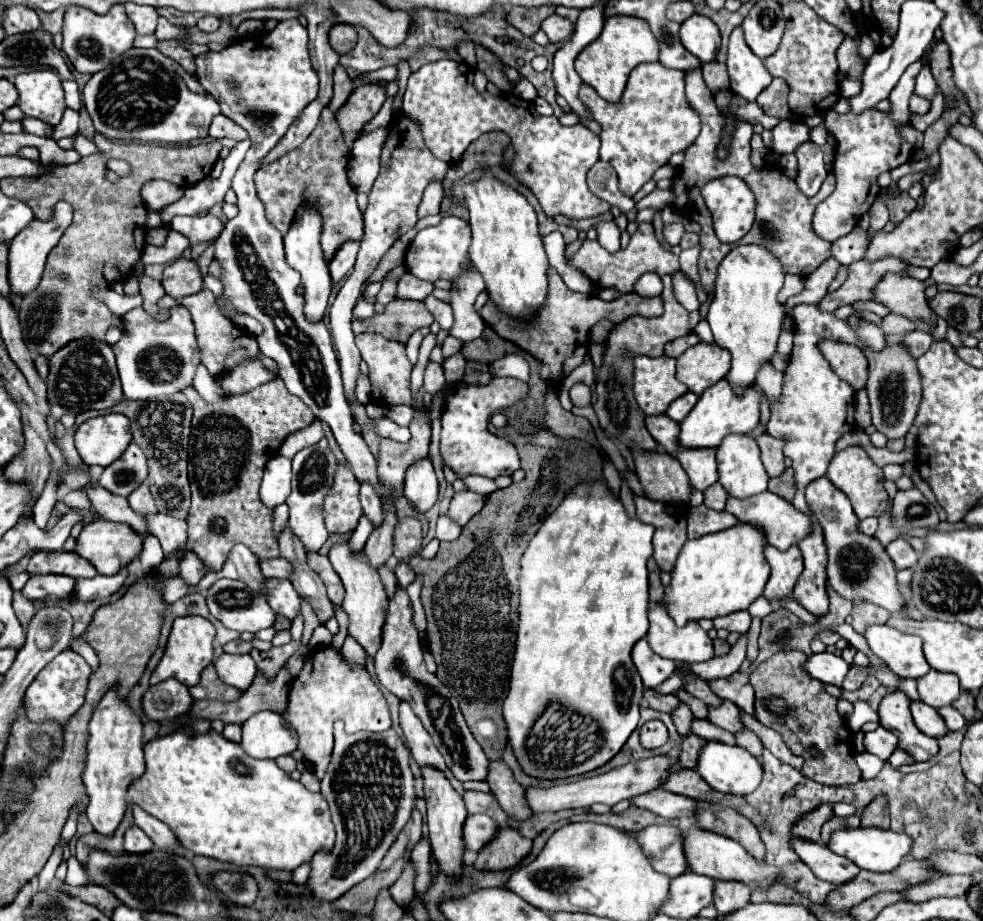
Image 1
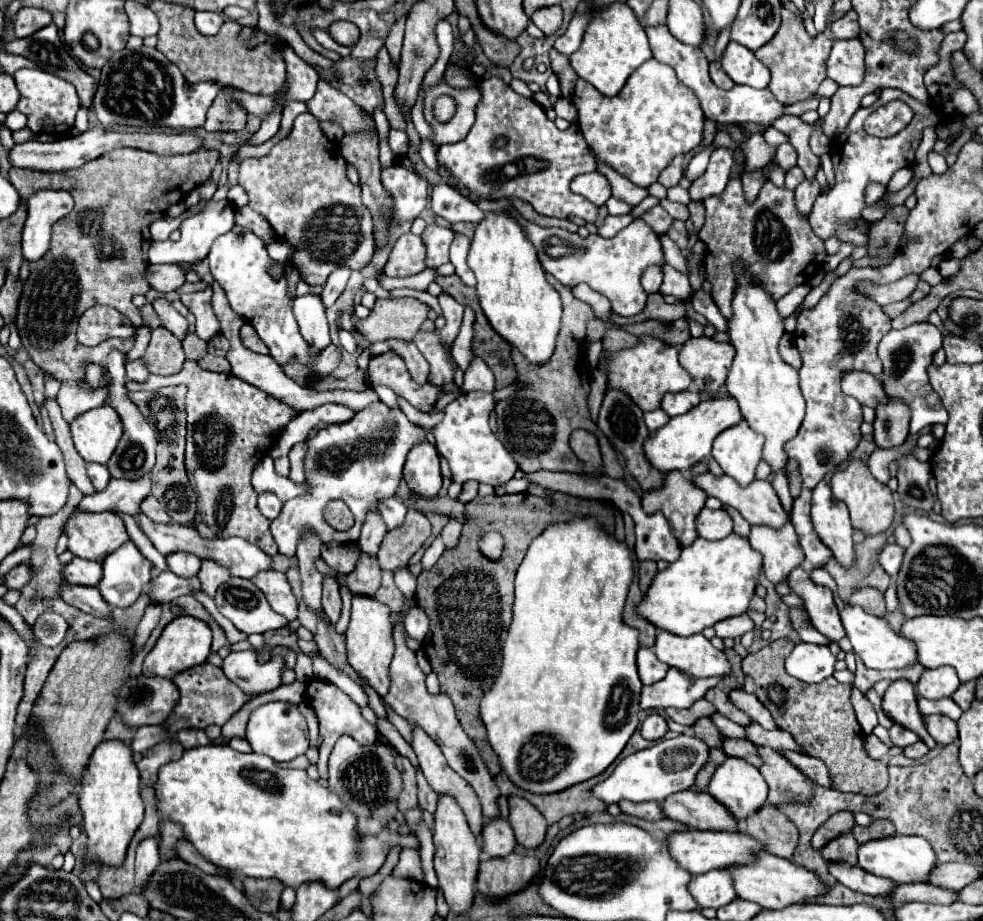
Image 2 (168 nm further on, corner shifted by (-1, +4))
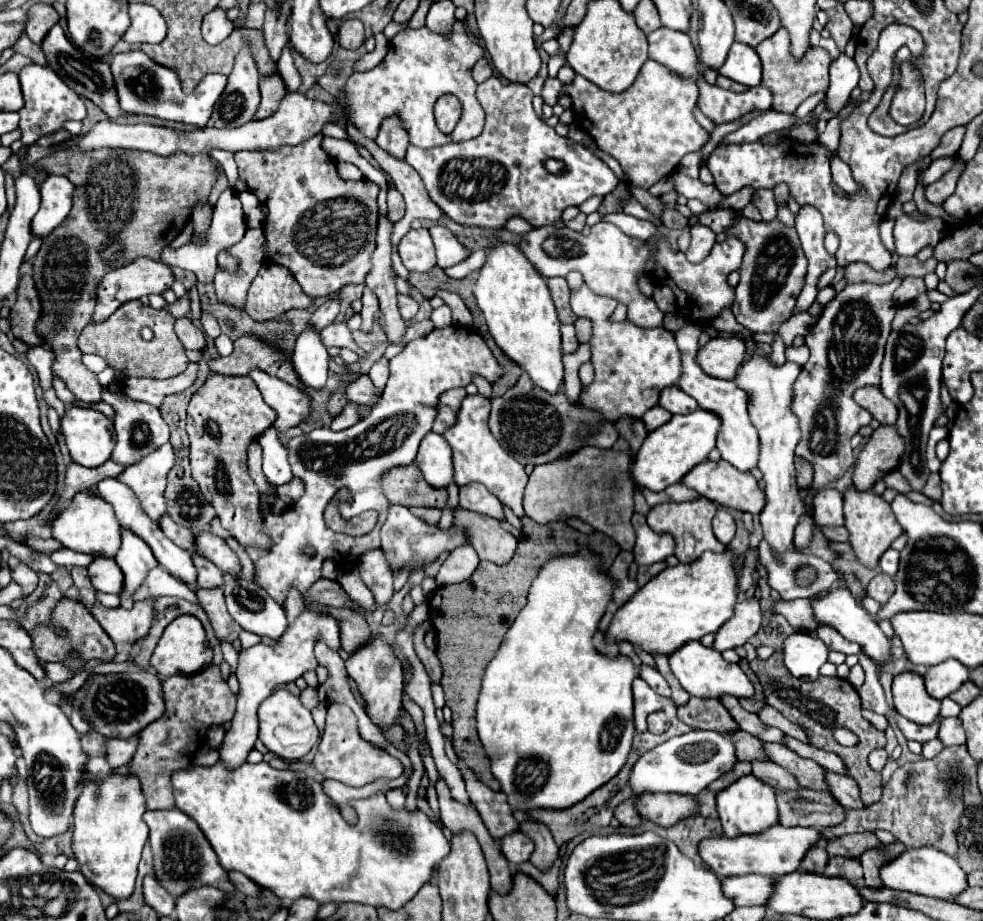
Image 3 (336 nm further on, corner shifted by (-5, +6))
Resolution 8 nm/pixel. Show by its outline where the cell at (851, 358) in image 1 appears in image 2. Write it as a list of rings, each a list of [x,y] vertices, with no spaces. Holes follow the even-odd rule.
[[[851,371],[847,375],[843,375],[843,383],[841,389],[857,399],[861,405],[875,409],[879,403],[887,403],[887,395],[883,395],[883,385],[879,383],[877,377],[867,375],[867,373],[857,373]]]

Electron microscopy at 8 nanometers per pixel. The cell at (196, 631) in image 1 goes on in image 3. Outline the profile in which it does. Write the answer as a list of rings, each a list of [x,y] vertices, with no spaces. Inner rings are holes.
[[[181,615],[175,621],[171,621],[171,625],[167,625],[167,629],[163,631],[153,655],[151,655],[151,667],[163,675],[163,679],[177,675],[177,673],[197,673],[203,667],[207,667],[211,663],[213,657],[213,649],[207,643],[207,635],[205,629],[201,625],[201,621],[197,617],[191,615]]]

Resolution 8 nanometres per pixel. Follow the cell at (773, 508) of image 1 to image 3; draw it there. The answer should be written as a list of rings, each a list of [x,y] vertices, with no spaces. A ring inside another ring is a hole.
[[[723,459],[717,463],[715,461],[703,461],[703,463],[695,465],[695,469],[691,469],[683,477],[681,483],[687,485],[689,489],[695,489],[699,495],[705,495],[707,499],[711,499],[723,507],[735,509],[735,511],[747,511],[751,515],[759,515],[763,511],[763,505],[765,505],[765,493],[759,487],[759,481],[751,473],[737,471],[735,467],[731,467]]]

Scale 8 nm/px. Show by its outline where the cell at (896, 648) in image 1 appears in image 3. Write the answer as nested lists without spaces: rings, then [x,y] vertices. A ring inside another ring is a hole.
[[[835,587],[831,589],[825,597],[821,597],[819,601],[811,601],[813,611],[815,611],[815,619],[819,625],[831,625],[835,627],[839,633],[843,633],[843,637],[847,637],[849,641],[855,641],[861,645],[861,651],[873,659],[879,667],[883,663],[887,663],[891,659],[891,639],[881,631],[881,627],[877,625],[877,621],[871,617],[871,613],[867,613],[851,595],[849,589],[843,587]]]

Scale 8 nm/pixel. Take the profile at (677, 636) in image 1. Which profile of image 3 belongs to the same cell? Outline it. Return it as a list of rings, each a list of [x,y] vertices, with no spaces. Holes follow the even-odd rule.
[[[689,641],[669,655],[669,665],[673,675],[679,679],[681,687],[693,697],[721,697],[723,693],[735,697],[751,697],[753,685],[737,663],[729,663],[713,647],[705,647],[701,641]]]

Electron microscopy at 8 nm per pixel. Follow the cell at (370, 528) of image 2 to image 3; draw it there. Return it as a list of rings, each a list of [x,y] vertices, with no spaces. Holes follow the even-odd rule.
[[[371,549],[363,553],[357,563],[363,583],[373,591],[377,603],[387,603],[393,595],[393,573],[387,569],[387,561],[383,561],[383,549]]]

